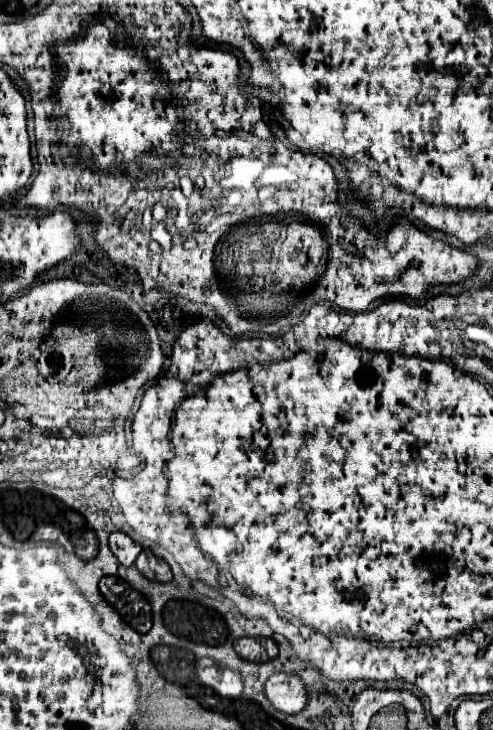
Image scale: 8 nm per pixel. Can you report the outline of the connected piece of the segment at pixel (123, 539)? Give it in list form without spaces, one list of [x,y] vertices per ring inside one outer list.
[[[114,532],[110,536],[110,550],[112,550],[112,554],[118,558],[118,562],[122,566],[132,566],[134,560],[138,558],[138,554],[142,552],[142,546],[136,544],[128,534]]]

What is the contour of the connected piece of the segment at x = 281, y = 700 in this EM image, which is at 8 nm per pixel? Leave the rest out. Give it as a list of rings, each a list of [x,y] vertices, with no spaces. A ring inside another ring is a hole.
[[[274,674],[268,678],[264,694],[270,704],[284,714],[296,714],[306,706],[306,688],[298,676]]]

